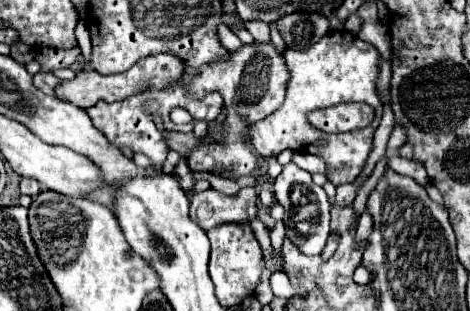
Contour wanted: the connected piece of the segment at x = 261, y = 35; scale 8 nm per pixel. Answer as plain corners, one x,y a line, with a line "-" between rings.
248,20
244,22
244,28
254,36
254,40
258,42
268,42
270,40
270,28
268,24
260,22
260,20

